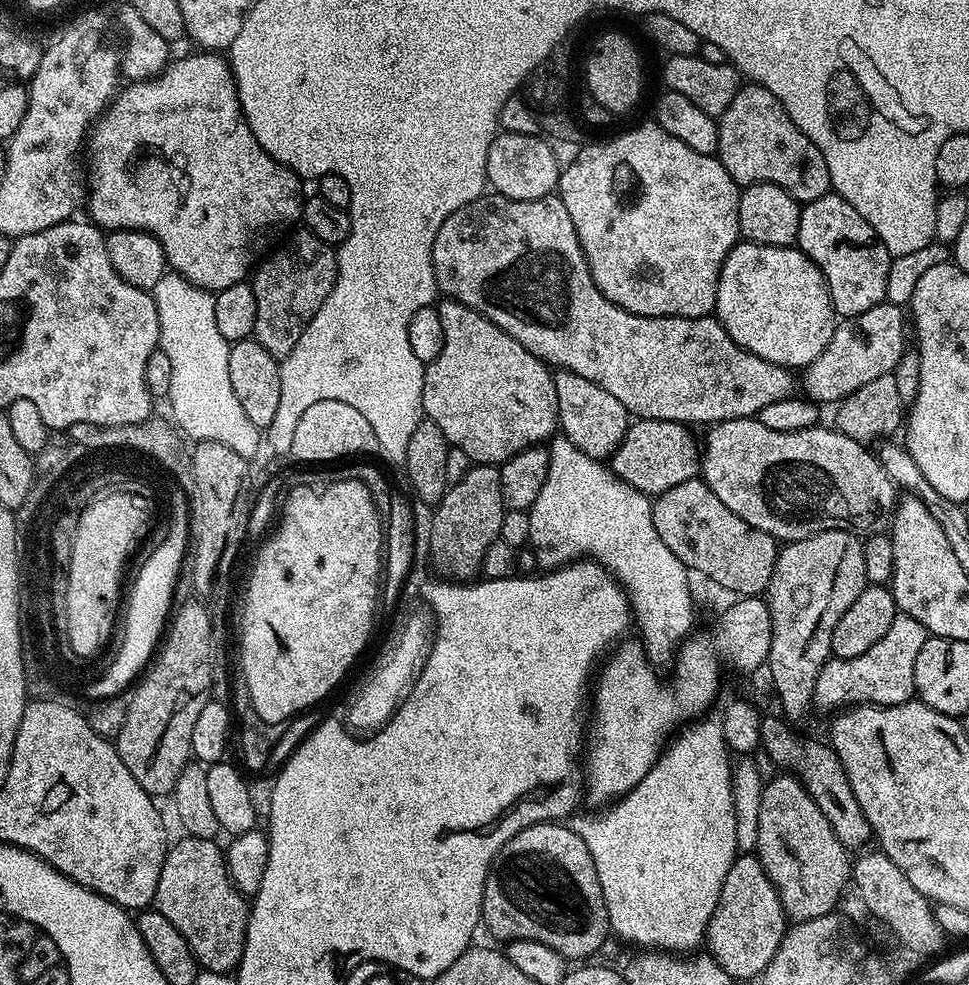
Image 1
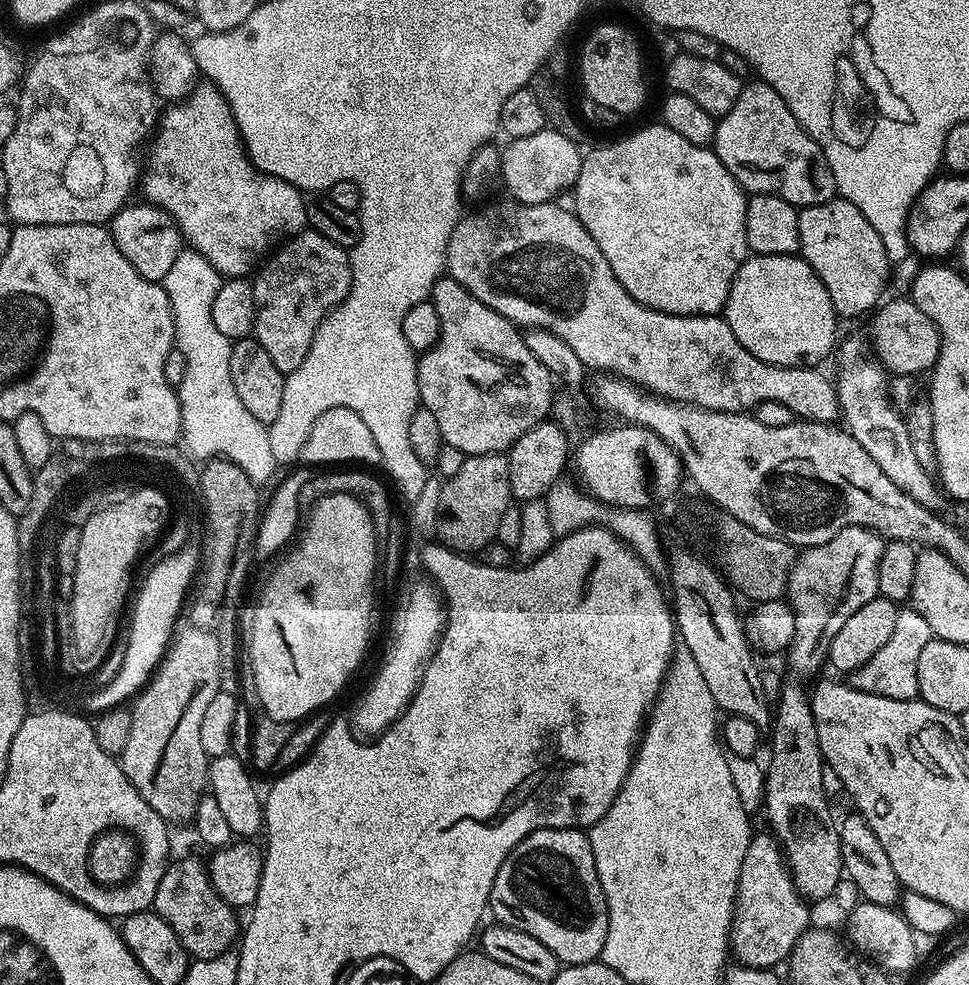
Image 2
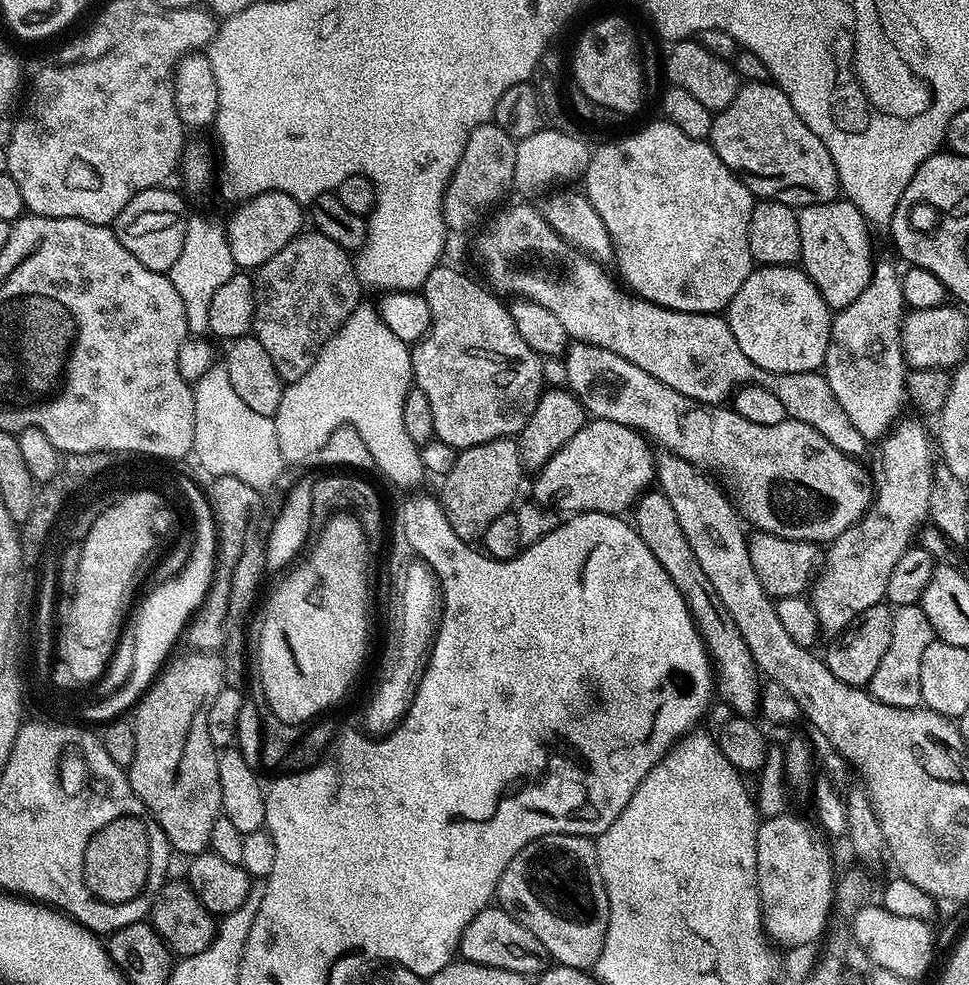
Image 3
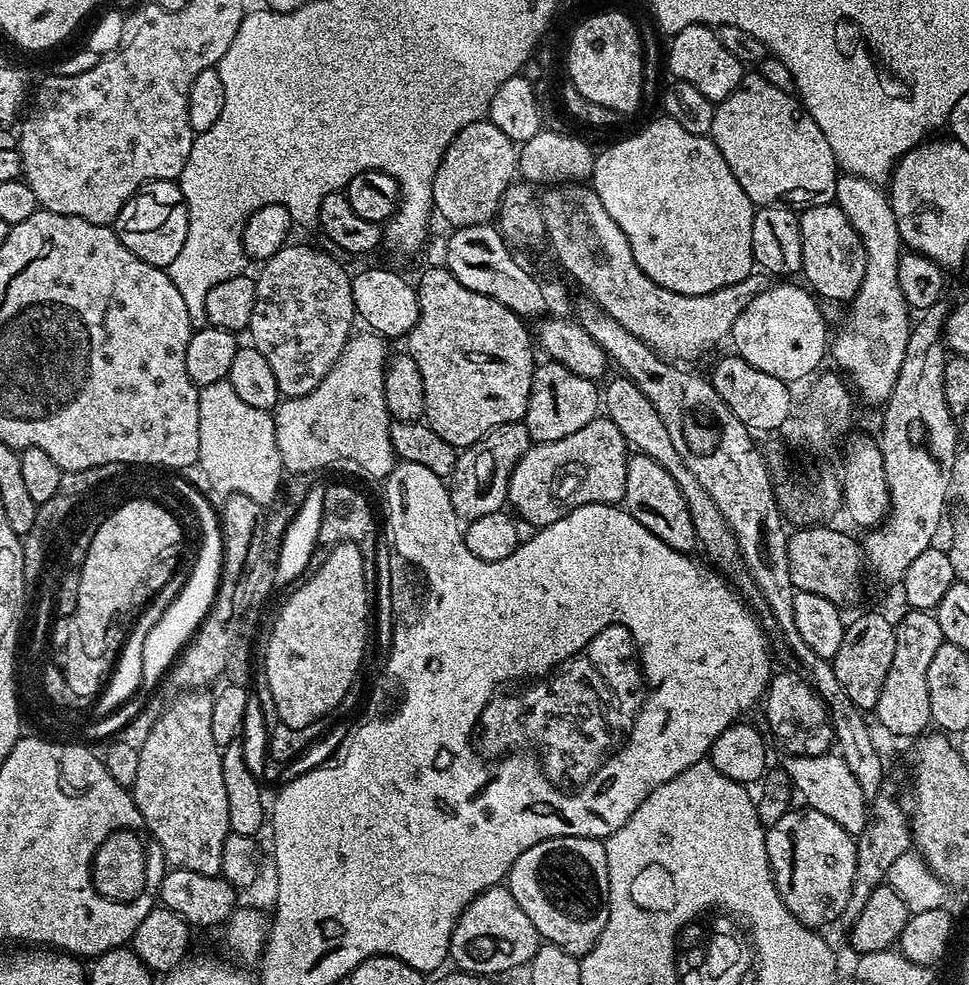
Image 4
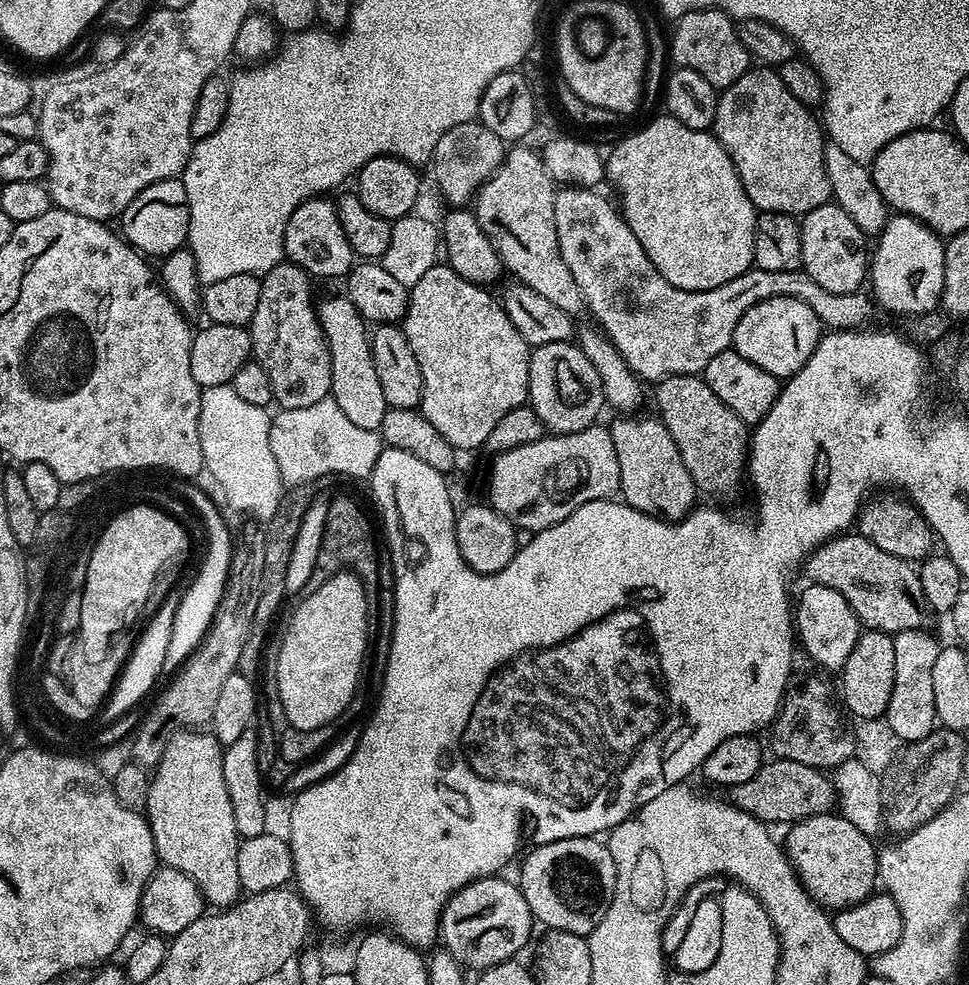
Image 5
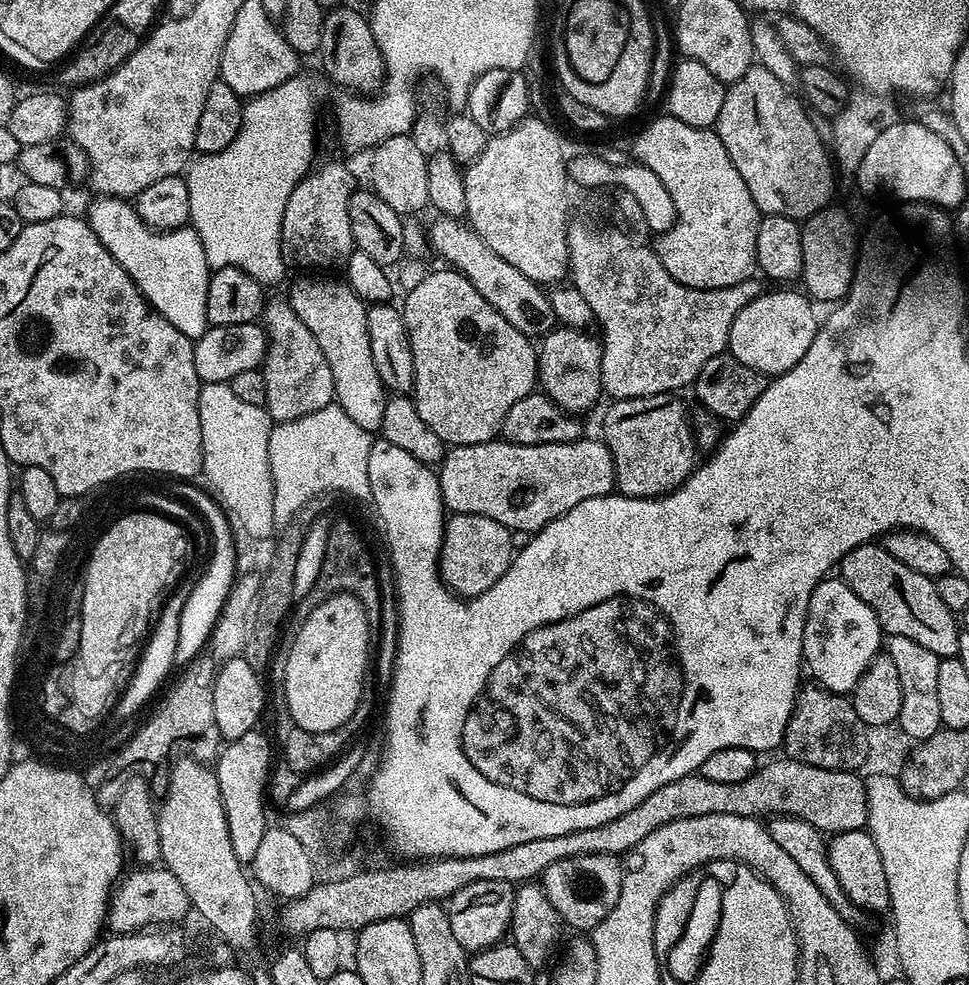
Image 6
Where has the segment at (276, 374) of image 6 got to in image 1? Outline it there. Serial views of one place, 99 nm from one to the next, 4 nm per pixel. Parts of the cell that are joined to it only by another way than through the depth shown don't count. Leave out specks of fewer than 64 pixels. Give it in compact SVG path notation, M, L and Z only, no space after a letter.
M293 231L293 236L272 257L261 259L250 280L254 302L258 302L258 318L254 318L252 336L279 361L298 346L302 330L306 330L310 318L318 314L322 302L332 293L338 275L337 249L312 232L299 231Z

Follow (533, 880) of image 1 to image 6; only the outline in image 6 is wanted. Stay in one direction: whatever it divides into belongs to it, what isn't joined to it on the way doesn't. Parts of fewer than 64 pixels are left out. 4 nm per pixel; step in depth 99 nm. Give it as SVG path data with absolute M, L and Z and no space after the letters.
M582 854L574 858L562 858L544 871L542 889L554 910L565 925L591 930L598 926L614 910L618 894L622 890L624 865L615 856L606 854Z

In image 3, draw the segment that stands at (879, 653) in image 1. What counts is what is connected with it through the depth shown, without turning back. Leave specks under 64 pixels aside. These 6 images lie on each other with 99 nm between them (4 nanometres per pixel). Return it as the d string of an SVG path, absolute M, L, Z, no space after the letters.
M919 604L896 608L892 613L892 637L890 647L878 662L874 678L870 678L867 691L878 702L898 708L921 707L922 698L922 654L934 638L930 622Z

